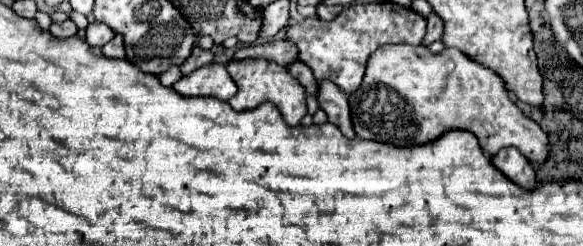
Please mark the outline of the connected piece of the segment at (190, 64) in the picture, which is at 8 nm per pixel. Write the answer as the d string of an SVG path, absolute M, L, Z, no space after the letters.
M195 46L191 56L181 64L181 72L183 74L191 74L193 70L197 70L201 66L207 66L211 62L213 62L213 52L211 50L201 50L199 46Z

